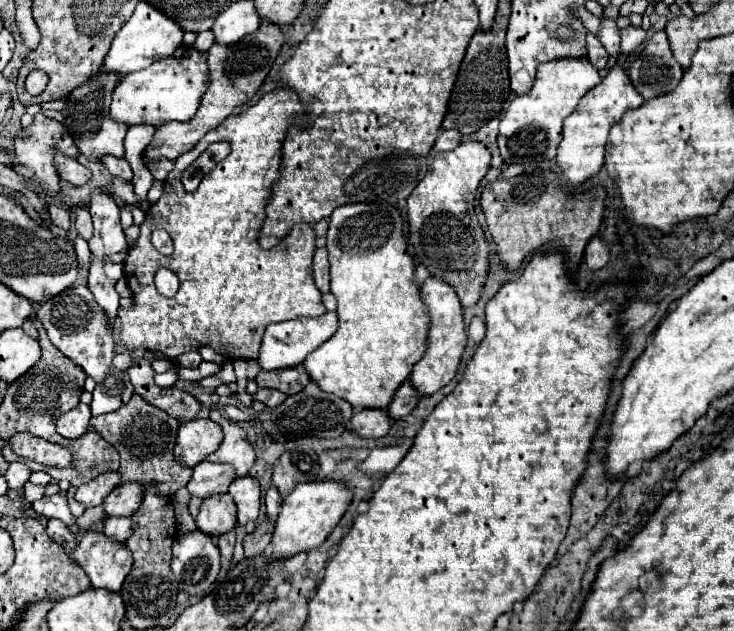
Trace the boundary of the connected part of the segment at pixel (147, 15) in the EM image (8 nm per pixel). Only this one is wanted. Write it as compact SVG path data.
M139 2L133 16L115 34L115 40L111 42L111 50L103 60L103 70L113 74L129 74L129 72L149 68L155 60L173 54L181 46L181 42L183 42L183 30L171 18L161 14L147 2Z

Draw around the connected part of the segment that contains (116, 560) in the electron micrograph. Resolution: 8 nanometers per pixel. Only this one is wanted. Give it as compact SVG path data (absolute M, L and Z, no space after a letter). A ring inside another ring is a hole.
M89 530L73 550L75 562L85 570L91 588L119 592L131 570L131 552L125 544Z

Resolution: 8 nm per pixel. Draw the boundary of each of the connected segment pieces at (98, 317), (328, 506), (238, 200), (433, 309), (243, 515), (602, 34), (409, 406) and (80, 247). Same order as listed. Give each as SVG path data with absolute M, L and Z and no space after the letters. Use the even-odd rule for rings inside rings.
M71 286L63 290L59 296L53 296L51 300L39 306L37 318L45 326L49 340L65 356L69 356L89 376L93 376L99 388L109 388L109 390L93 390L93 402L91 402L93 416L115 412L129 402L129 398L133 396L133 386L129 382L127 372L115 372L109 368L111 358L115 356L115 342L111 336L111 328L107 324L107 316L95 304L95 298L91 296L87 286Z
M333 480L321 482L305 482L299 484L281 504L279 518L275 522L273 538L271 538L271 558L291 558L299 552L309 552L319 548L331 530L337 526L341 516L345 514L351 502L351 492L345 484Z
M279 88L265 94L257 104L249 106L241 114L231 114L225 118L215 130L211 130L193 150L205 150L211 142L227 140L231 144L231 154L223 158L199 184L197 192L187 194L181 184L181 168L175 166L163 188L163 196L149 206L145 220L141 224L141 234L137 242L127 250L123 270L127 278L127 286L133 296L131 308L119 310L119 340L127 346L127 350L147 350L165 356L167 360L175 360L177 356L199 350L201 346L211 346L215 352L225 356L227 360L251 360L259 354L261 336L271 322L295 320L301 316L321 316L325 314L325 306L321 302L321 292L313 282L313 252L315 252L315 232L309 224L295 224L291 232L283 238L287 246L261 250L255 240L255 222L263 222L265 204L271 197L271 182L279 178L279 162L281 162L281 142L285 140L287 126L299 124L303 120L303 106L295 92L289 88ZM163 228L173 238L173 254L163 256L151 244L151 230ZM159 266L169 268L177 274L181 286L175 298L159 296L153 274Z
M429 276L421 286L421 302L427 306L431 318L429 334L427 334L427 350L423 358L413 366L413 372L409 374L409 382L415 384L415 390L425 396L425 394L435 394L439 388L443 388L453 380L461 354L467 344L467 334L465 334L461 304L457 300L455 290L447 282Z
M243 476L229 486L229 494L237 504L237 524L245 526L259 516L259 482Z
M603 20L601 30L599 30L599 40L601 44L608 49L610 62L616 65L617 57L619 56L619 28L613 20Z
M403 382L403 386L399 386L395 398L393 398L391 404L389 404L389 410L387 410L389 418L391 418L391 420L401 420L401 418L405 418L405 416L415 408L417 400L419 400L419 394L411 388L409 382Z
M78 236L74 241L74 248L77 254L79 267L82 269L89 269L90 267L90 250L88 246L88 242L83 240L80 236Z

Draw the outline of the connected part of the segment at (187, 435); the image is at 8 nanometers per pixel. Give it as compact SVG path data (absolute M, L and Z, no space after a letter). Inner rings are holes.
M193 418L181 424L173 456L179 464L189 468L205 460L207 454L215 452L223 440L223 430L211 418Z

